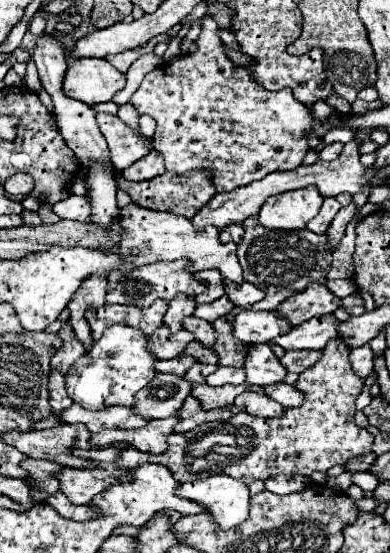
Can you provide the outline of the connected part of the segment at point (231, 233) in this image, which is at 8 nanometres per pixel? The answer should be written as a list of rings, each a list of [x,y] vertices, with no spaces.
[[[231,224],[231,226],[227,226],[221,234],[219,234],[219,240],[225,244],[225,242],[235,242],[235,244],[239,244],[239,240],[243,238],[243,228],[241,228],[241,224]]]

